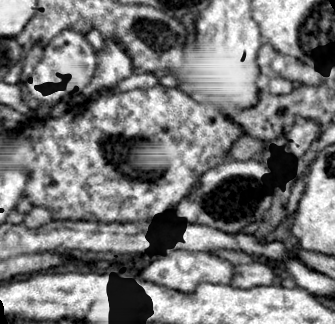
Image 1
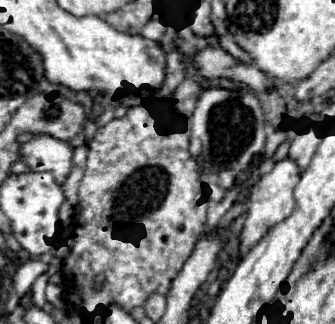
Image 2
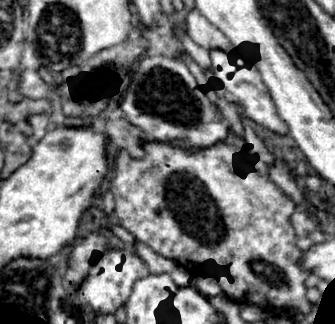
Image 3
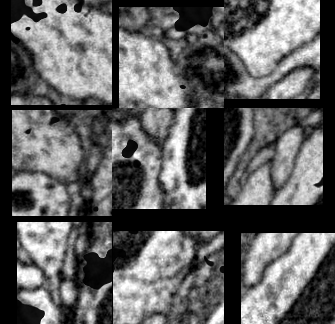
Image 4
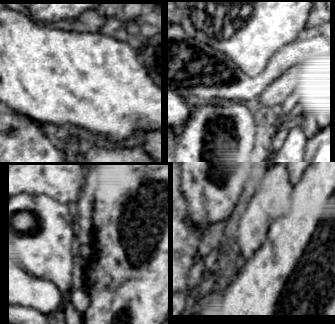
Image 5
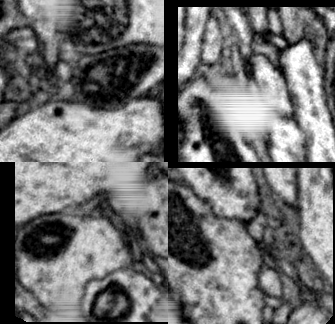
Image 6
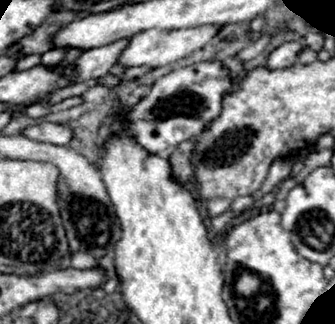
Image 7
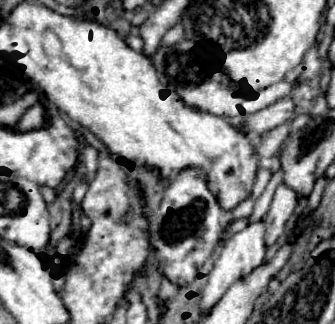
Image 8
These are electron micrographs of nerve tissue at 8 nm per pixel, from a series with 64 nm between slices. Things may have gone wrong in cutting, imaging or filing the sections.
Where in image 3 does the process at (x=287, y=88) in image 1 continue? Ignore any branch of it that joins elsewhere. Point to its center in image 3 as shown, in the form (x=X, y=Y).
(x=40, y=123)

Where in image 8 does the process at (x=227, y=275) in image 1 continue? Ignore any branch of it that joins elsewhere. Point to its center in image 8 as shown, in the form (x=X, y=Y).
(x=246, y=251)

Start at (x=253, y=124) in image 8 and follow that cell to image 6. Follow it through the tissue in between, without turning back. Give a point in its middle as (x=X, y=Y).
(x=212, y=48)

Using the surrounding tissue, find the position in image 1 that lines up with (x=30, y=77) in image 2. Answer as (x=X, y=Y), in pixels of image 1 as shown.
(x=178, y=1)

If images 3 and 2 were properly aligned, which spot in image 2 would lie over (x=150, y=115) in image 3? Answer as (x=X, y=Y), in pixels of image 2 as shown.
(x=206, y=130)

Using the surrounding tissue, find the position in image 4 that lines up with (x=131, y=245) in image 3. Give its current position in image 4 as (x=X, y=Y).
(x=88, y=157)

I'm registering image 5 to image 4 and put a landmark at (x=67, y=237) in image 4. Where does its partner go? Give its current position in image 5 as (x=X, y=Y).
(x=71, y=250)

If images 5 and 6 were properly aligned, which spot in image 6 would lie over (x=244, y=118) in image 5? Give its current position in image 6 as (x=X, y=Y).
(x=206, y=80)

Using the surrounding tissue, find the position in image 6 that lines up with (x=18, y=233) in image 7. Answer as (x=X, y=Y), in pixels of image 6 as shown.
(x=98, y=10)

